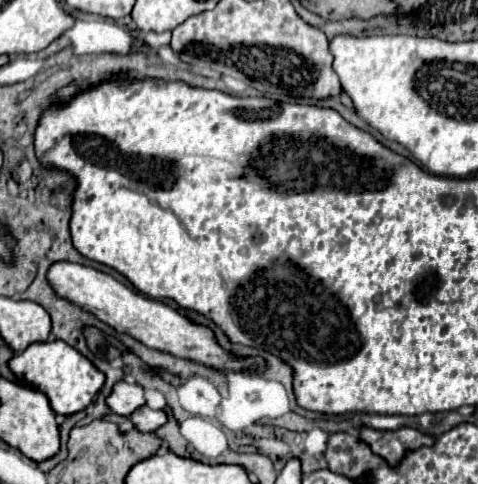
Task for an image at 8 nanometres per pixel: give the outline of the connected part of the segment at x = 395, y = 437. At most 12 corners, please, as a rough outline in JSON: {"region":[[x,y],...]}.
{"region":[[360,427],[360,441],[388,465],[436,437],[414,427],[378,431]]}

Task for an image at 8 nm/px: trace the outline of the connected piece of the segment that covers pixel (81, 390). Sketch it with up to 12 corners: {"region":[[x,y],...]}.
{"region":[[64,341],[32,343],[8,365],[40,389],[52,411],[72,415],[104,385]]}

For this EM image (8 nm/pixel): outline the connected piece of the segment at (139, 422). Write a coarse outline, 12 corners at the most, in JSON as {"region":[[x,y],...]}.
{"region":[[144,407],[130,415],[140,433],[152,433],[166,423],[164,411]]}

